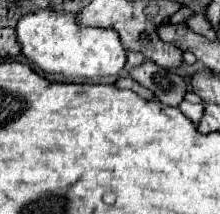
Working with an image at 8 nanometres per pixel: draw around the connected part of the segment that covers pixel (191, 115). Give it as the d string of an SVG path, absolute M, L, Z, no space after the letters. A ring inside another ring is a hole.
M185 100L179 105L179 108L194 124L198 124L203 115L204 104L191 104Z

